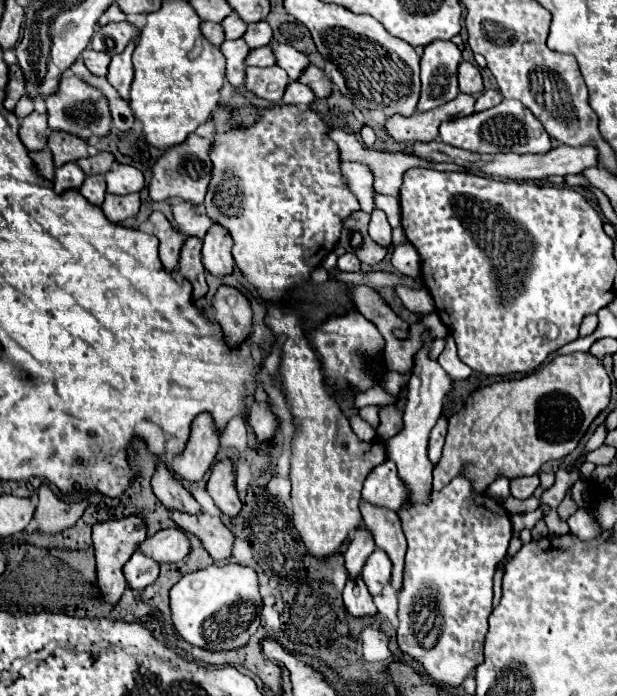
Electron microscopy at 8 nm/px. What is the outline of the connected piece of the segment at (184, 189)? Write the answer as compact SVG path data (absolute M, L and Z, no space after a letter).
M196 133L188 135L188 139L180 145L174 145L170 149L166 149L166 153L162 157L158 157L158 161L152 165L152 179L150 179L150 199L152 201L166 201L172 197L178 197L182 201L190 201L190 203L204 203L204 195L208 189L208 179L212 173L212 163L208 159L208 151L210 151L210 141L198 137Z

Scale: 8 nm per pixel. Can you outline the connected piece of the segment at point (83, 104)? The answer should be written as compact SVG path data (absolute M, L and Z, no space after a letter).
M64 75L60 81L58 91L46 99L48 107L48 127L52 131L64 131L76 135L84 141L94 137L106 137L112 131L112 115L108 107L108 99L102 91L90 87L84 79L76 75Z

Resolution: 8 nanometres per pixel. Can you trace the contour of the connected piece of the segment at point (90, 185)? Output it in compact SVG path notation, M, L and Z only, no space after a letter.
M90 175L86 177L86 181L82 183L82 187L78 189L84 197L88 197L88 201L92 205L102 205L104 195L106 195L106 187L104 187L104 179L102 175Z

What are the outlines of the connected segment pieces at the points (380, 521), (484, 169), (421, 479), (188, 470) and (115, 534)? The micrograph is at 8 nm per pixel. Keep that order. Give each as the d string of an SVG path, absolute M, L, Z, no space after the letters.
M362 499L360 513L364 519L364 525L372 531L376 547L384 549L394 565L392 569L392 585L396 591L400 591L402 573L404 573L404 555L406 555L406 539L400 529L400 517L396 511L390 511L380 505L372 505Z
M430 141L430 143L414 143L412 145L414 155L428 159L428 161L440 161L440 163L454 163L464 169L474 169L478 173L498 177L498 179L512 179L512 181L542 181L552 175L570 175L570 173L582 173L588 167L598 165L598 149L592 145L582 147L570 147L560 145L550 149L544 155L518 155L518 153L498 153L498 155L480 155L464 149L456 149L450 145L444 145L442 141Z
M426 341L426 345L414 357L416 365L414 365L414 373L408 383L408 399L406 399L406 407L404 407L404 429L400 431L400 435L386 441L388 459L392 459L398 465L398 473L410 489L410 499L408 499L410 503L428 501L428 495L432 491L432 463L426 453L428 451L428 435L430 435L432 427L436 425L440 411L444 409L446 396L454 391L454 381L448 377L448 373L438 363L428 359L430 345L432 343Z
M200 413L192 421L192 431L184 451L176 455L172 461L174 473L192 483L200 481L214 463L218 447L220 447L220 431L216 429L210 413Z
M126 515L122 519L108 519L92 529L92 541L96 551L96 569L98 569L98 587L104 595L104 601L118 603L120 595L126 589L126 577L124 577L124 563L132 557L136 547L146 541L146 523L142 515Z

